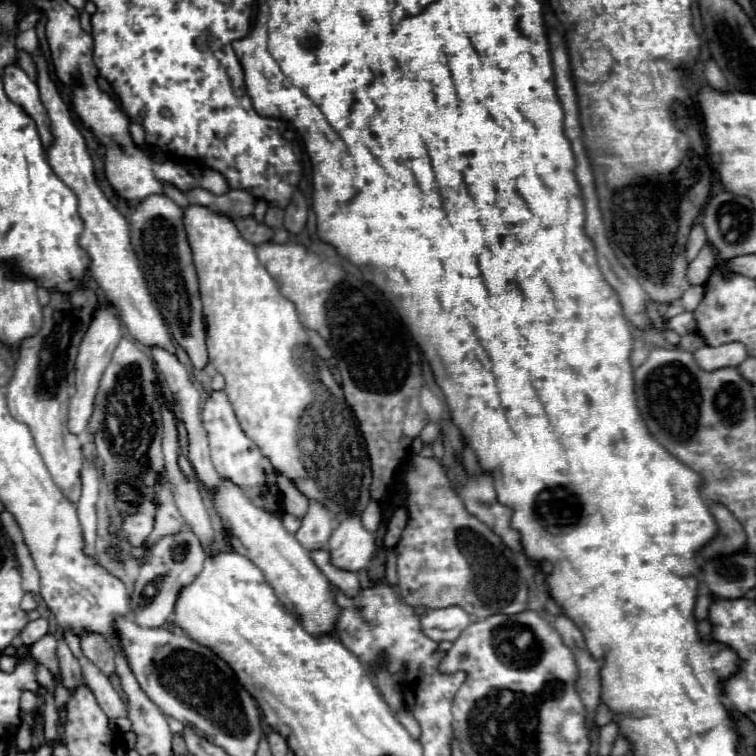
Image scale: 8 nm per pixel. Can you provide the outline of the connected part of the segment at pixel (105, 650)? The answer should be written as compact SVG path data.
M91 633L81 639L81 647L85 657L93 661L105 675L111 675L115 671L115 651L109 639L99 633Z

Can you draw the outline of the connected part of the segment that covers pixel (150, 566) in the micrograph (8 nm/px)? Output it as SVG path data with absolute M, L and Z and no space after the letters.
M185 527L183 531L175 535L165 535L163 539L159 539L159 543L155 543L151 549L149 561L139 571L139 577L137 577L139 583L135 581L135 587L131 593L129 617L139 627L163 627L173 613L179 589L189 585L199 575L199 571L203 569L205 557L207 557L207 551L203 551L199 537L189 527Z

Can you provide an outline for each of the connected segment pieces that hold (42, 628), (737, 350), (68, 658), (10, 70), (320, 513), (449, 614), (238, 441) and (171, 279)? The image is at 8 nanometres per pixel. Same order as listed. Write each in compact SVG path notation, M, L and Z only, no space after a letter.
M39 617L39 619L27 623L27 627L21 631L21 641L23 641L25 647L31 647L31 643L39 641L47 633L49 633L49 621Z
M727 343L721 347L701 347L695 353L695 363L703 367L703 371L717 371L723 367L739 367L743 359L747 359L747 351L741 343Z
M63 639L57 641L57 657L59 657L61 679L63 679L65 687L73 691L77 685L83 683L83 675L81 675L81 667L79 667L77 659L73 657L71 649L67 647L67 643Z
M11 65L11 67L5 67L3 71L3 85L5 85L7 97L17 105L21 105L29 117L33 117L37 131L41 135L43 147L49 147L53 139L49 131L49 115L41 103L37 83L19 65Z
M311 501L309 511L303 517L303 525L297 531L297 539L299 543L303 543L303 547L307 547L307 551L327 547L333 527L335 527L335 513L327 511L323 503Z
M445 607L435 611L425 611L421 627L433 641L455 641L471 625L471 615L461 607Z
M213 391L211 397L205 403L203 409L203 425L209 437L209 447L211 447L211 459L213 465L219 473L219 477L227 477L235 481L237 485L243 487L247 497L261 509L273 513L273 515L283 515L283 507L279 501L279 487L277 487L277 473L271 467L269 459L247 439L245 431L239 427L239 421L235 419L235 411L223 391Z
M149 195L131 207L131 245L141 259L149 291L167 321L175 343L189 355L195 369L205 369L209 363L205 343L205 321L201 313L201 297L197 273L191 259L191 249L183 229L183 209L167 195Z

